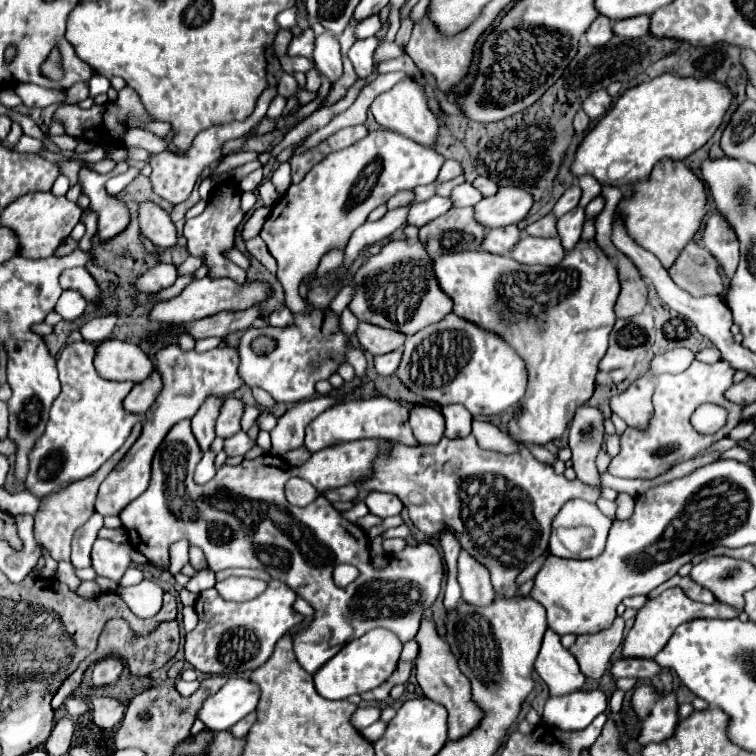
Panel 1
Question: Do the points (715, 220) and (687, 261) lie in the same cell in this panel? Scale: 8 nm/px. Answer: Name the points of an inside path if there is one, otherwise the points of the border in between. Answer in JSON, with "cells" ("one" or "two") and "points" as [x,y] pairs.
{"cells":"two","points":[[701,243],[716,257],[716,260],[721,264],[721,269],[724,273],[724,276],[726,277],[726,280],[728,280]]}

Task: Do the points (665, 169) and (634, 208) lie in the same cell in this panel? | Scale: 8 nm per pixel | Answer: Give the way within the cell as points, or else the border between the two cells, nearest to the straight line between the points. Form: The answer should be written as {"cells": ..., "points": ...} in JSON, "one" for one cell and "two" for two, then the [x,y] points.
{"cells":"one","points":[[656,190]]}

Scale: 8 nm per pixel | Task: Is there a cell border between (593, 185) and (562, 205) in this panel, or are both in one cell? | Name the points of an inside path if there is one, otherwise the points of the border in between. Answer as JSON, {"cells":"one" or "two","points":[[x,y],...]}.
{"cells":"two","points":[[576,183],[578,186],[580,186],[582,191],[582,197],[579,205]]}

